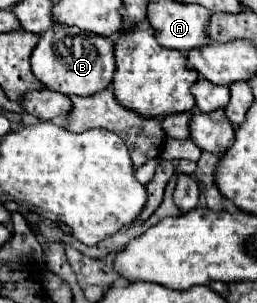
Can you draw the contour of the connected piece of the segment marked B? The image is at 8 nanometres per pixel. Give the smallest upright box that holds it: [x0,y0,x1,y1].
[31,25,115,95]

